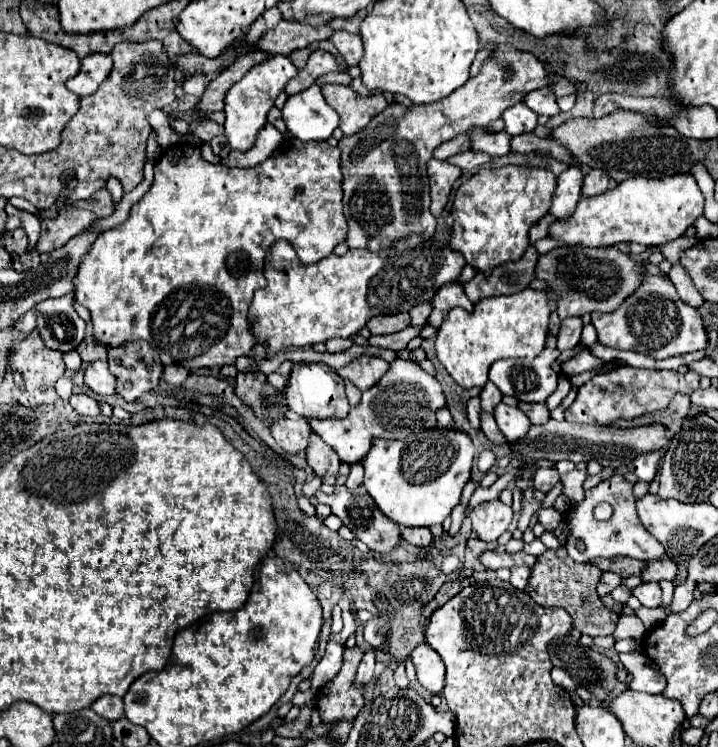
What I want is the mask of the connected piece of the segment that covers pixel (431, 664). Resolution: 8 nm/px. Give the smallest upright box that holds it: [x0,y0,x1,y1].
[411,644,445,694]

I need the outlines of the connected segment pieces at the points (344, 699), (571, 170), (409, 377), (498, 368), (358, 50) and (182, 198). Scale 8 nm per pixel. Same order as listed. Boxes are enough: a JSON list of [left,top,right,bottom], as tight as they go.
[[315,646,365,724],[549,166,583,220],[309,358,445,464],[489,348,559,402],[329,32,363,66],[75,140,347,372]]

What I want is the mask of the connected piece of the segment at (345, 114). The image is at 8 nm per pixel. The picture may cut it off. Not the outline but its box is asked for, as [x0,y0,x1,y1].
[321,84,387,136]

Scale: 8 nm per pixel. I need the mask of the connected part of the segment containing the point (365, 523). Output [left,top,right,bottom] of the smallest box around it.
[315,484,401,552]

